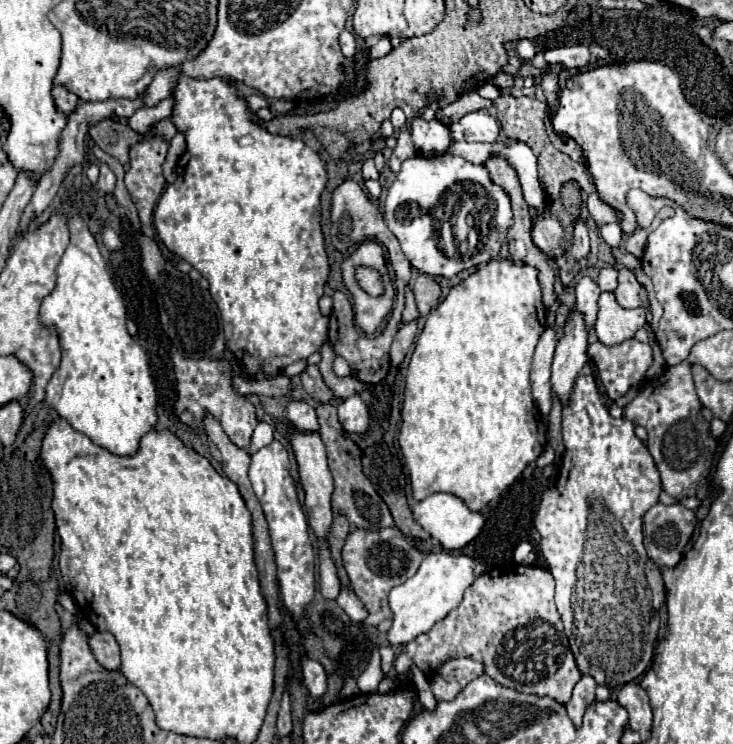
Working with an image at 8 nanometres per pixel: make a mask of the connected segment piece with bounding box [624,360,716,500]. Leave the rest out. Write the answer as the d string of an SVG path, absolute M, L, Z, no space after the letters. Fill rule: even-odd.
M690 360L668 366L662 376L650 380L638 396L624 406L624 418L648 430L648 450L660 472L662 490L672 498L706 498L710 494L710 468L716 452L716 440L710 434L710 424L700 414L700 400L692 382ZM696 486L696 494L688 494Z

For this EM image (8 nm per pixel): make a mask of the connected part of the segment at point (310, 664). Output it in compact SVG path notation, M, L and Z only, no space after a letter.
M300 658L300 680L312 698L320 698L326 692L326 672L316 660Z

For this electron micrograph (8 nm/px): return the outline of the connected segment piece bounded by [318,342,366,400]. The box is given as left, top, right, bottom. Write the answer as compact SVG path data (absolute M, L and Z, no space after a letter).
M326 342L326 344L322 344L320 354L322 354L322 362L318 364L318 368L320 368L322 380L324 380L324 384L334 392L334 396L336 396L336 398L344 400L344 398L348 398L348 396L362 394L362 392L366 390L366 384L364 384L364 382L360 382L360 380L356 380L354 376L340 378L340 376L336 376L336 374L334 374L334 370L332 370L332 360L336 358L336 354L332 352L332 346L330 346L328 342Z

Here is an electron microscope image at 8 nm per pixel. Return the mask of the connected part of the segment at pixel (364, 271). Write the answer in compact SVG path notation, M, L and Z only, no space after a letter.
M360 266L360 268L356 270L356 280L360 282L360 286L362 286L362 288L364 288L368 294L372 294L372 296L380 296L380 294L382 294L380 274L378 274L376 270Z

